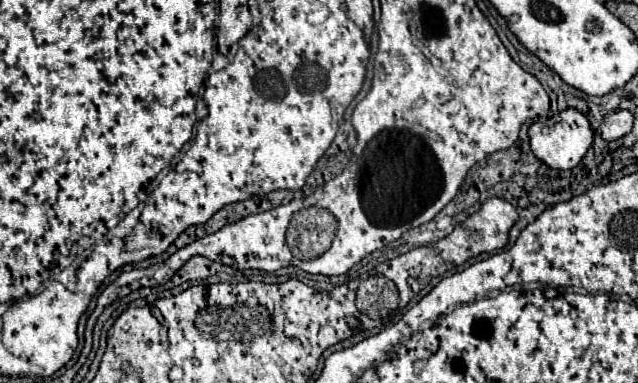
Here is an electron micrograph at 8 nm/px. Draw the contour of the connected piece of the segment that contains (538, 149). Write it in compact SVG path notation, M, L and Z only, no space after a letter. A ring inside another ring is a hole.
M569 107L545 121L535 121L529 127L529 139L531 139L531 151L535 153L537 159L541 159L553 169L571 169L585 157L587 149L591 147L593 129L581 111Z

